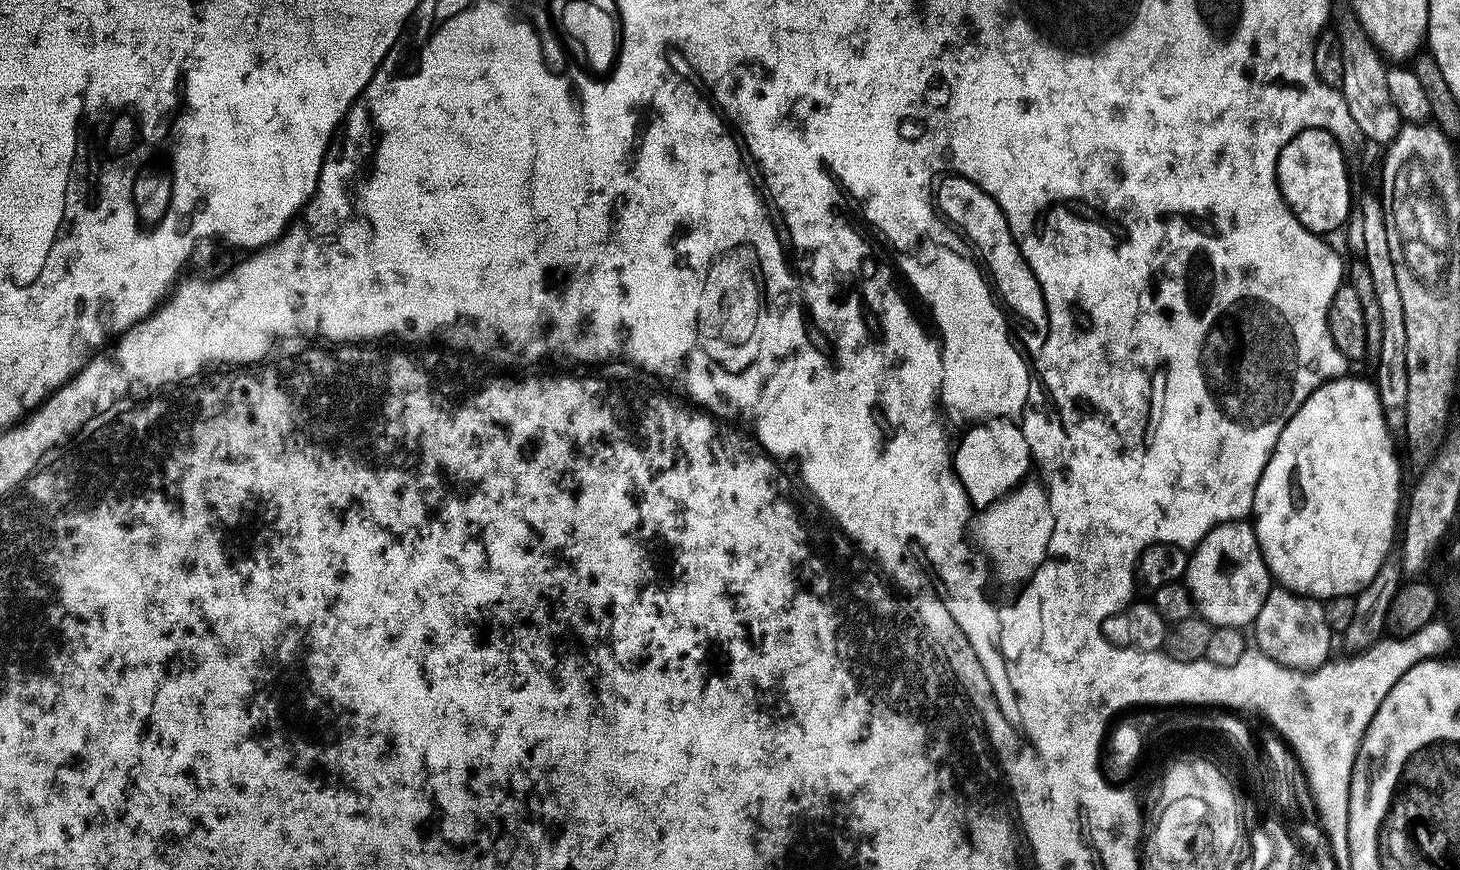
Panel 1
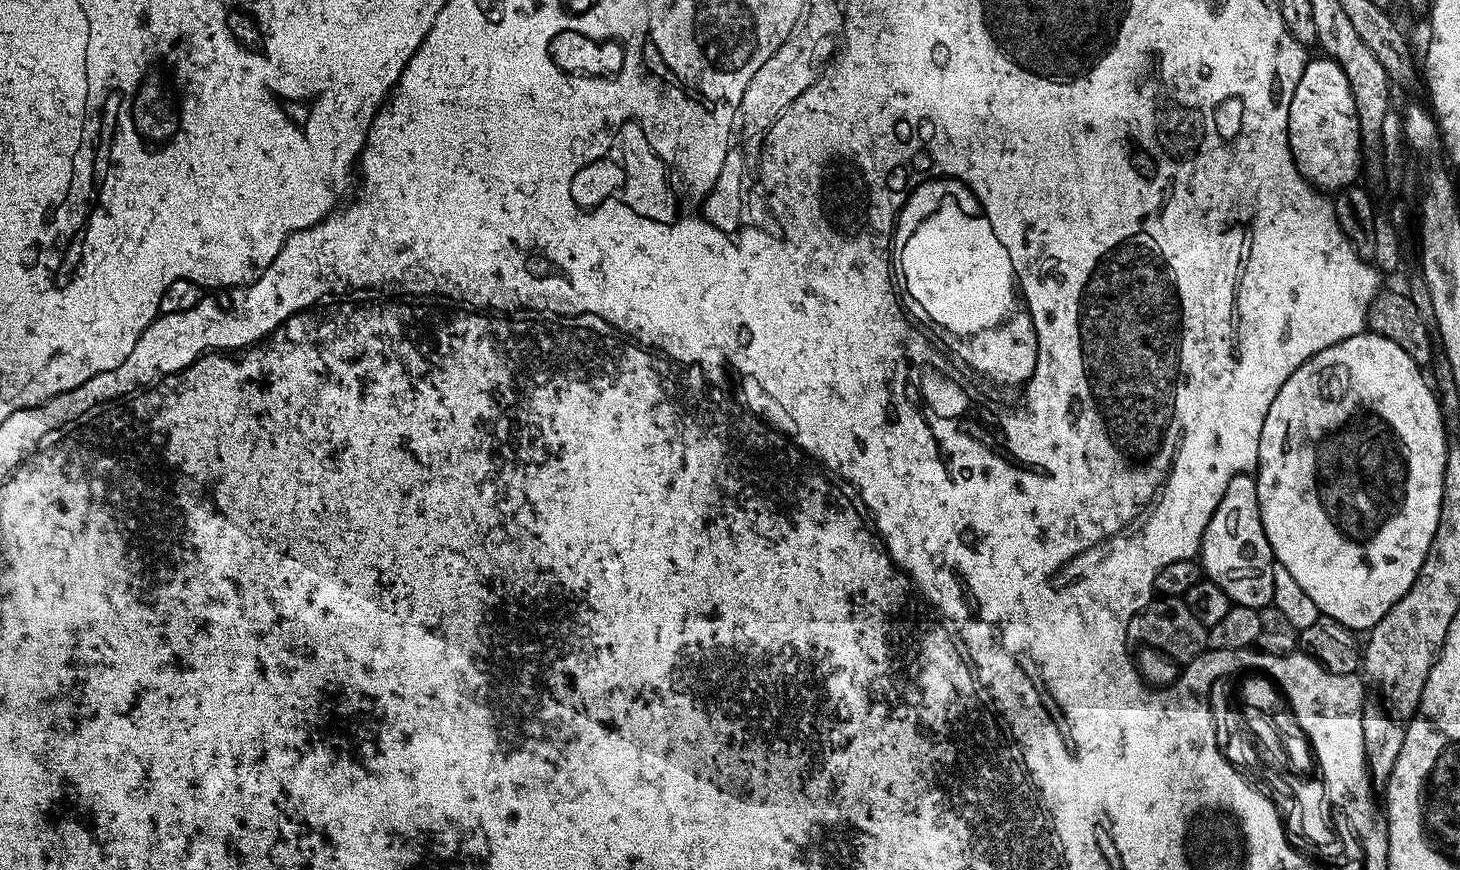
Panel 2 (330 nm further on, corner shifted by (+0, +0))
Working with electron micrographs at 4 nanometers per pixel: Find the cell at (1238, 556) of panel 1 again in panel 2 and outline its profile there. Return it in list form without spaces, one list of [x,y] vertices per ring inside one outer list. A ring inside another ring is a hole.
[[[1251,475],[1235,476],[1218,502],[1218,510],[1210,518],[1200,542],[1198,553],[1202,572],[1213,580],[1233,605],[1241,604],[1257,610],[1272,604],[1274,594],[1274,563],[1272,547],[1260,517],[1256,481]]]

